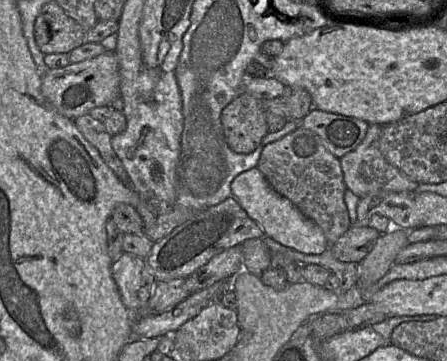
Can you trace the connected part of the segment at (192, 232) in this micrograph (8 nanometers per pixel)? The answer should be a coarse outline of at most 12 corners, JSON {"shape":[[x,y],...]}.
{"shape":[[233,196],[154,242],[156,281],[263,236]]}

